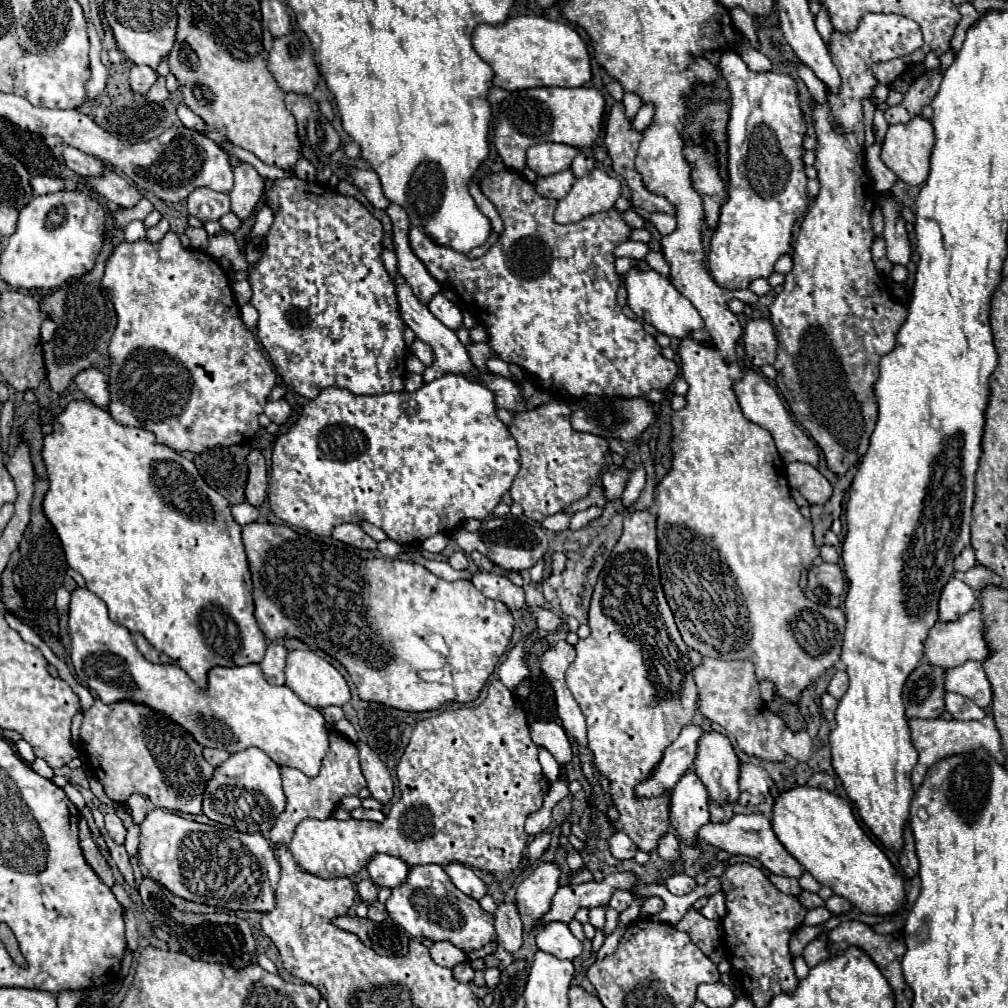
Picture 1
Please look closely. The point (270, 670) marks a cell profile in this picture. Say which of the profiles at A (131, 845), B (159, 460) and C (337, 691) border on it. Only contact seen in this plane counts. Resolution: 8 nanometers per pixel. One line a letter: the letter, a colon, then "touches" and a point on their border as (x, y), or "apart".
A: apart
B: touches (264, 653)
C: touches (284, 668)

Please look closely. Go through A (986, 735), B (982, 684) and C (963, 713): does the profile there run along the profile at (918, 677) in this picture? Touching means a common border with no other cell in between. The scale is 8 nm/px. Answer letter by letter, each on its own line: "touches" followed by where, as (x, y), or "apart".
A: touches (923, 718)
B: touches (943, 681)
C: touches (944, 701)

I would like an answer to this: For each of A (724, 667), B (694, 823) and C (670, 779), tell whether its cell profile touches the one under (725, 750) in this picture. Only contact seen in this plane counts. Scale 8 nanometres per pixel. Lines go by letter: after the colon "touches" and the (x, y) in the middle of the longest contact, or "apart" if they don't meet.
A: touches (732, 741)
B: touches (702, 783)
C: touches (696, 749)

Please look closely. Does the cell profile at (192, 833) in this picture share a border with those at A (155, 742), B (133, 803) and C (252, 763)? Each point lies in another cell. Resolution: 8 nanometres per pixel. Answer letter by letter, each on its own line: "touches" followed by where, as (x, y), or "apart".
A: touches (163, 808)
B: touches (145, 816)
C: touches (241, 831)

